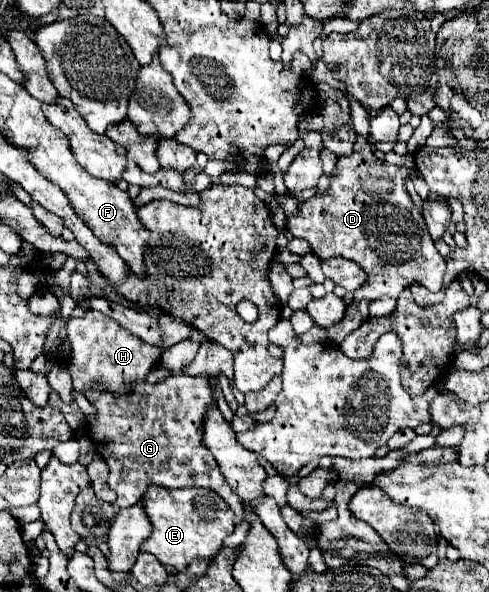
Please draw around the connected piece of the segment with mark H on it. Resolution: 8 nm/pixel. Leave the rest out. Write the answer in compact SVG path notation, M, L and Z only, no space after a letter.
M87 311L83 317L73 317L67 331L71 341L71 359L67 367L73 377L73 387L79 393L93 383L101 383L109 391L125 395L133 383L145 381L147 371L151 371L161 357L159 347L143 343L137 335L131 335L131 331L123 329L119 323L107 319L107 315L99 311Z

